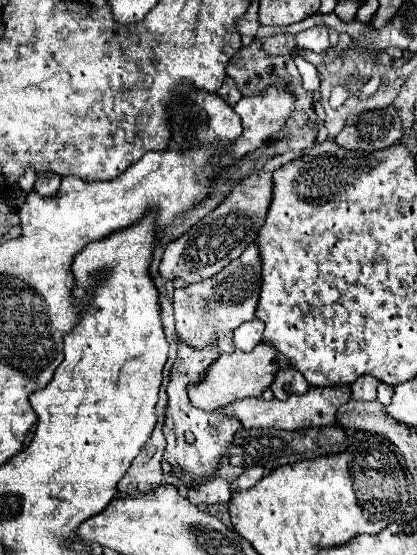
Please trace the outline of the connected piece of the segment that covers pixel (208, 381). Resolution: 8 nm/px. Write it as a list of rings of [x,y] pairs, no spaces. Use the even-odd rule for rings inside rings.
[[[259,343],[249,353],[243,353],[243,351],[223,353],[211,367],[207,367],[205,377],[187,389],[187,395],[193,403],[193,407],[203,409],[203,411],[215,411],[231,401],[239,401],[245,397],[259,397],[263,393],[263,389],[267,389],[273,383],[277,369],[287,367],[287,365],[289,365],[289,361],[265,343]]]

